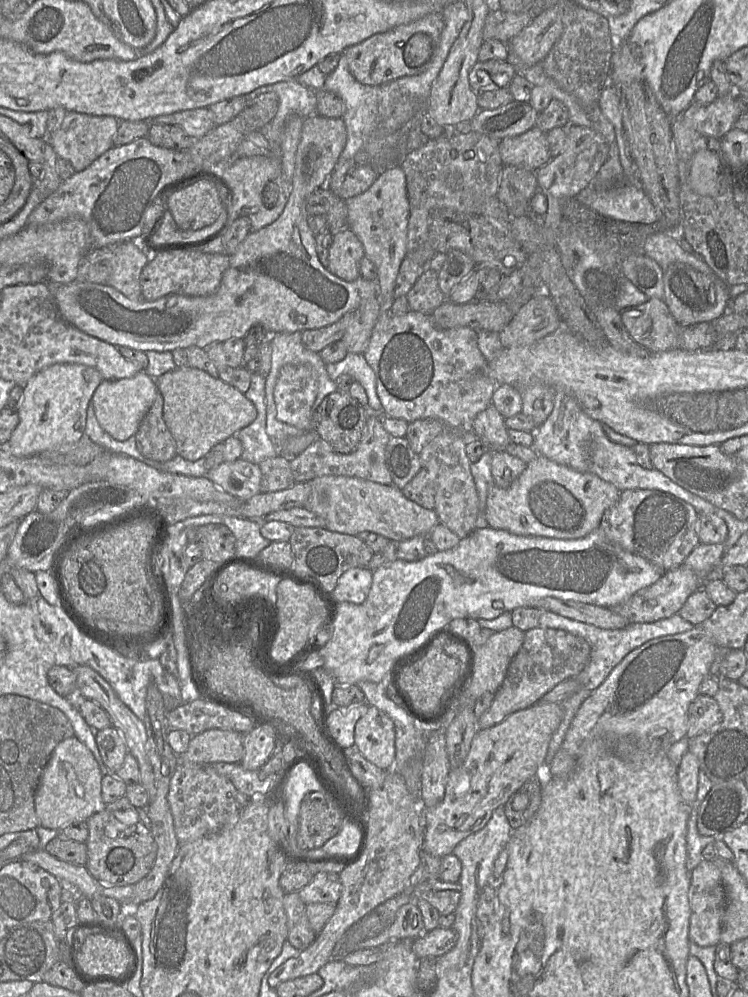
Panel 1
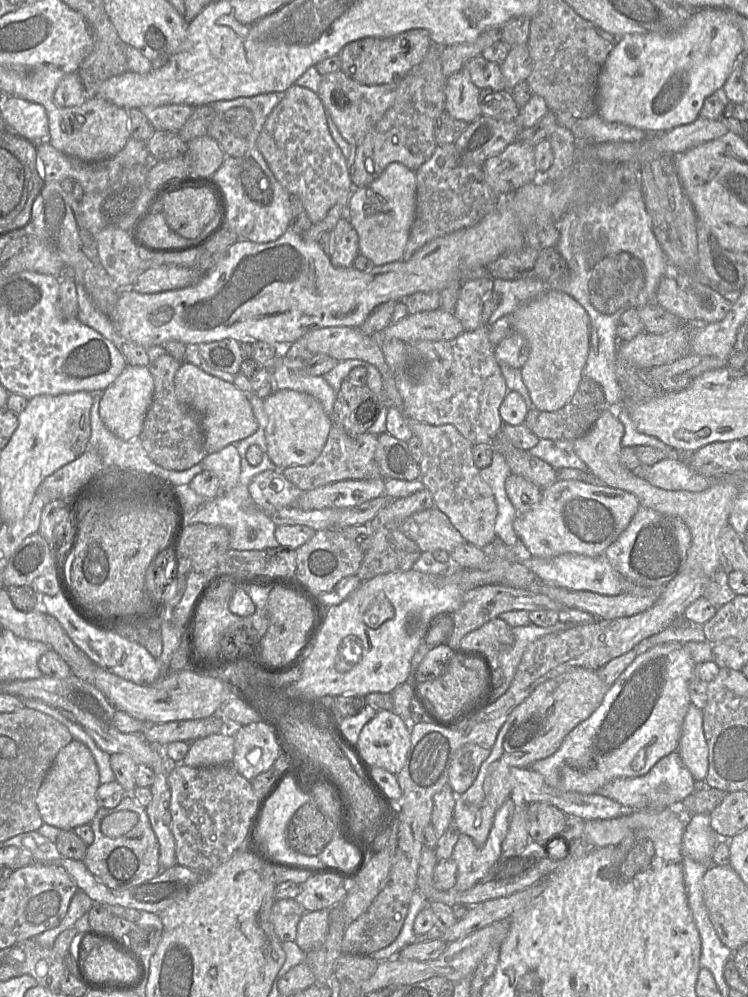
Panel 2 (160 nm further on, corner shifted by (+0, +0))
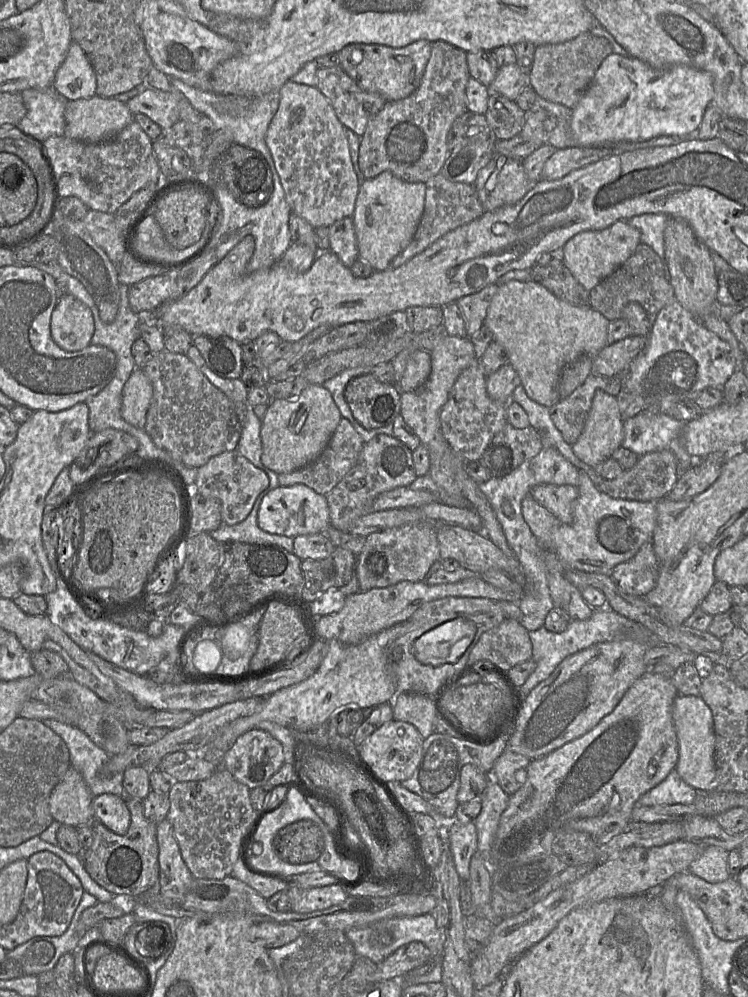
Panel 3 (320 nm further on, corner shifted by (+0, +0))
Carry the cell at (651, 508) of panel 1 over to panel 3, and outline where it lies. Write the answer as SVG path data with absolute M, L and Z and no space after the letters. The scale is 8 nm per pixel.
M652 539L644 543L639 551L626 562L616 565L611 576L626 594L645 596L656 585L659 562L654 552Z

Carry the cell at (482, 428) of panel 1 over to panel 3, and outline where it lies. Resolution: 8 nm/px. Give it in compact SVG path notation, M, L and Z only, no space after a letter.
M541 484L532 488L531 495L562 524L572 523L573 503L579 495L577 486Z

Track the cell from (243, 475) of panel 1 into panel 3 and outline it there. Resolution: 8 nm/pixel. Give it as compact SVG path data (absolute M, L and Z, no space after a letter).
M305 484L279 485L263 498L258 511L258 525L268 533L290 538L321 533L331 526L326 496L317 493Z

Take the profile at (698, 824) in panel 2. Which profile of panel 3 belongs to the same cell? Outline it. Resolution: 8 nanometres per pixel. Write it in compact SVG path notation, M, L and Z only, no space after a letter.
M705 846L701 855L689 866L689 872L710 882L725 881L731 875L728 871L728 852L718 846Z

